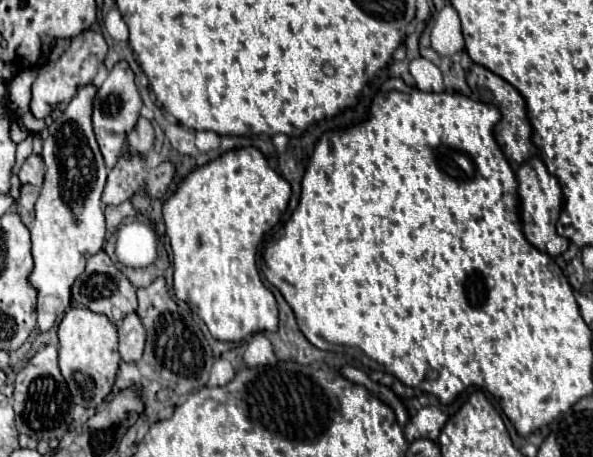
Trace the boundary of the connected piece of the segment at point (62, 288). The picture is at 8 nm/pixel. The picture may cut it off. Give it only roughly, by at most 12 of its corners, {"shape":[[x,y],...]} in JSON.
{"shape":[[85,86],[49,126],[31,226],[39,330],[103,248],[99,152]]}

